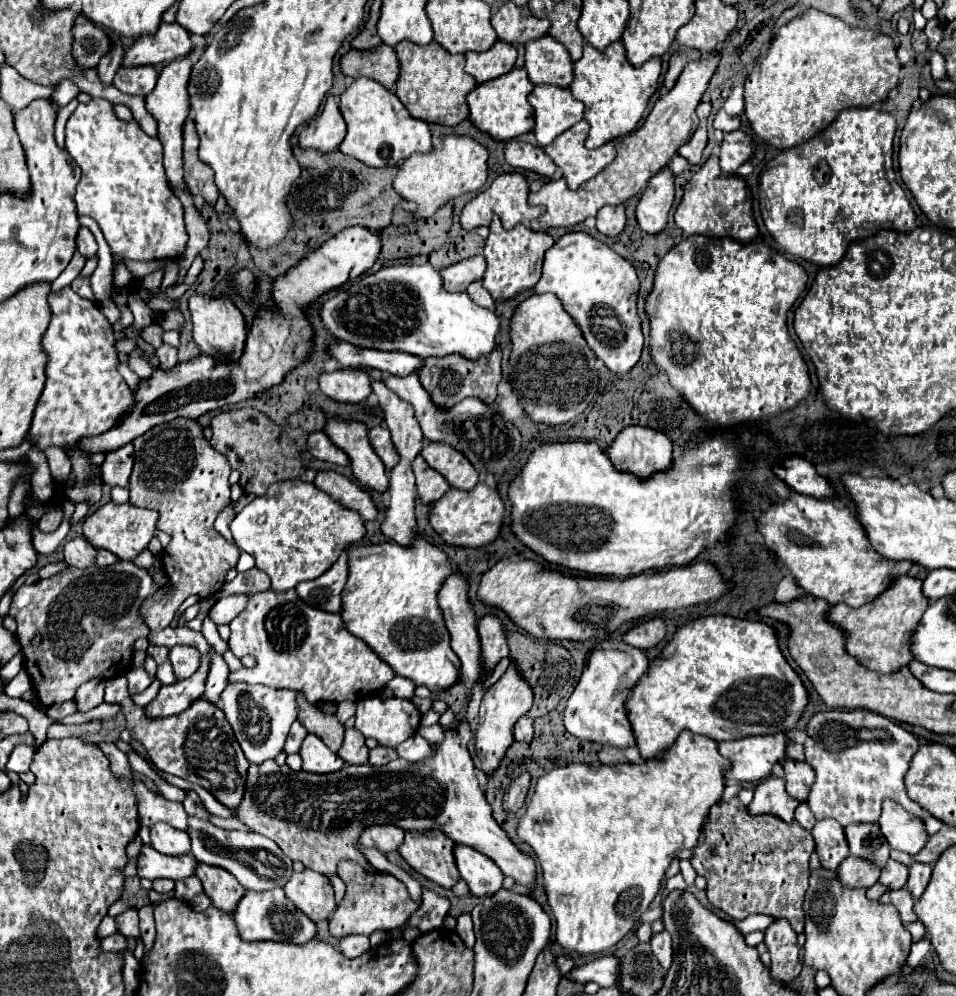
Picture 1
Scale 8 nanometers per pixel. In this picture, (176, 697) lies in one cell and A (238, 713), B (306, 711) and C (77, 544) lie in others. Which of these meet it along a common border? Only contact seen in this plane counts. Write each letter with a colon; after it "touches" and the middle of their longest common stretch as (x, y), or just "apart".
A: apart
B: apart
C: apart

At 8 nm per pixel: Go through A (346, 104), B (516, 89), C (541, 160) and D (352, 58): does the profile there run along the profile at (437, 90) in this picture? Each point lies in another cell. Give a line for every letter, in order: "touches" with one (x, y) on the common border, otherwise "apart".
A: touches (408, 109)
B: touches (466, 100)
C: apart
D: touches (399, 66)

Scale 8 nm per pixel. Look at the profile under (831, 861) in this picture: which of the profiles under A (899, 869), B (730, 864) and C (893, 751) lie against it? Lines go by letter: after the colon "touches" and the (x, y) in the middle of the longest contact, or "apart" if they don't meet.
A: apart
B: touches (813, 840)
C: touches (834, 819)

